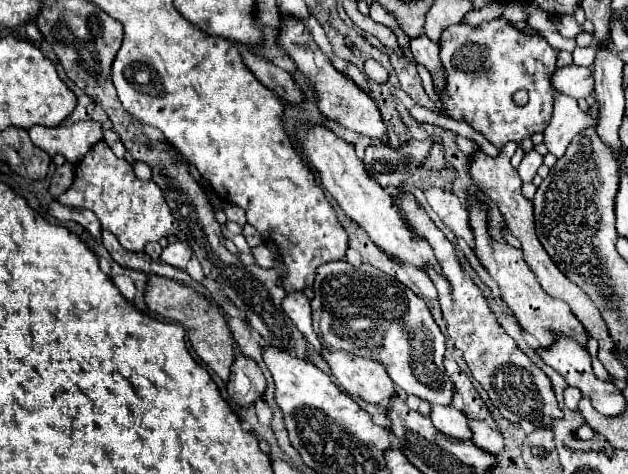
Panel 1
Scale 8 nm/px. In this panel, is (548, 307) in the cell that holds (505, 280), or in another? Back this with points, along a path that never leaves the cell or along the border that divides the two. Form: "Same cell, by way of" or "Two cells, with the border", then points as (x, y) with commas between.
Same cell, by way of (527, 291)

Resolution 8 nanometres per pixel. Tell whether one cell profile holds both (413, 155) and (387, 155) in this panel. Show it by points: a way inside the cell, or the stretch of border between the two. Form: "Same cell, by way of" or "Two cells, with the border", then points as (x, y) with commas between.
Same cell, by way of (400, 157)

